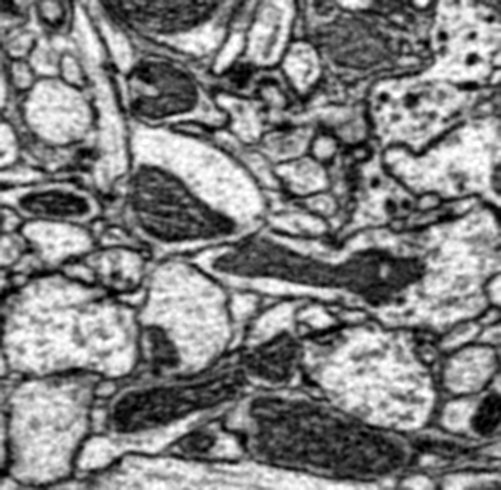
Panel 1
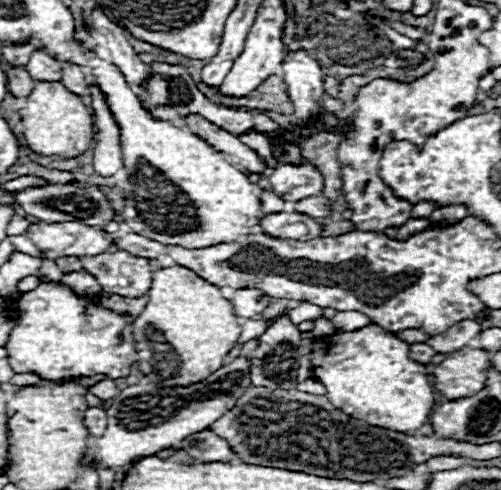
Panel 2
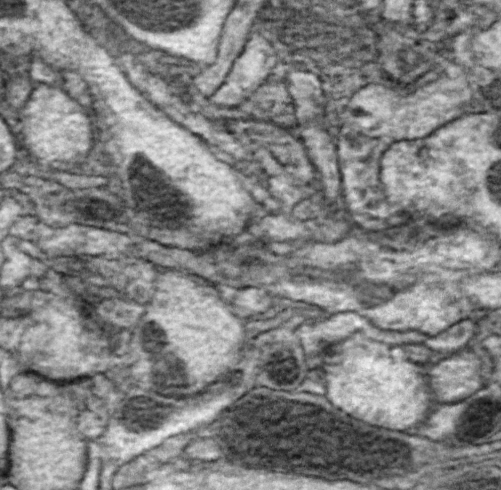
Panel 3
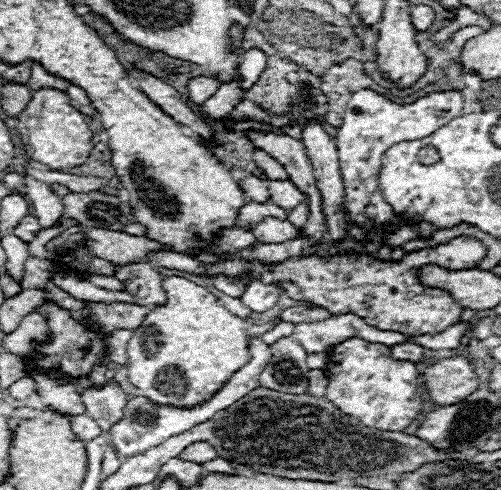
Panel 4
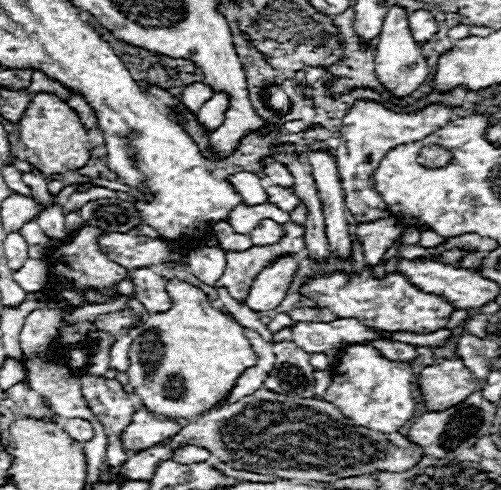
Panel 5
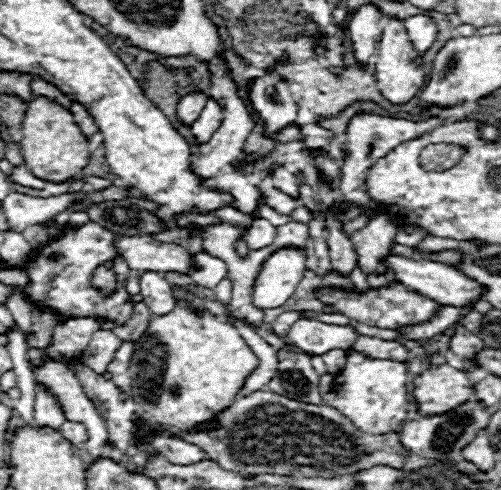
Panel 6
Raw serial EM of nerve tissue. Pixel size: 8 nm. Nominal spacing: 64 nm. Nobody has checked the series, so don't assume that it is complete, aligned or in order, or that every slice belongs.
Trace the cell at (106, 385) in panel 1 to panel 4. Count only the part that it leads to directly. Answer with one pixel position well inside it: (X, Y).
(99, 375)

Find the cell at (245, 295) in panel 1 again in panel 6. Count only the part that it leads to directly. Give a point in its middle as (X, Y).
(282, 274)

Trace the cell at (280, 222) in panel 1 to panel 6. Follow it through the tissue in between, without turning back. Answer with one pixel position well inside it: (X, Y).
(262, 234)

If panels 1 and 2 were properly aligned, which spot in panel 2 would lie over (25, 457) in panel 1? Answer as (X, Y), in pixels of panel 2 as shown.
(25, 457)

